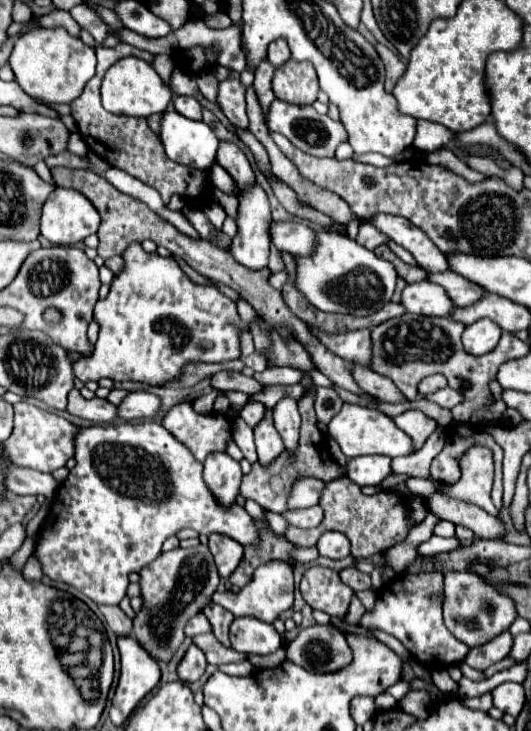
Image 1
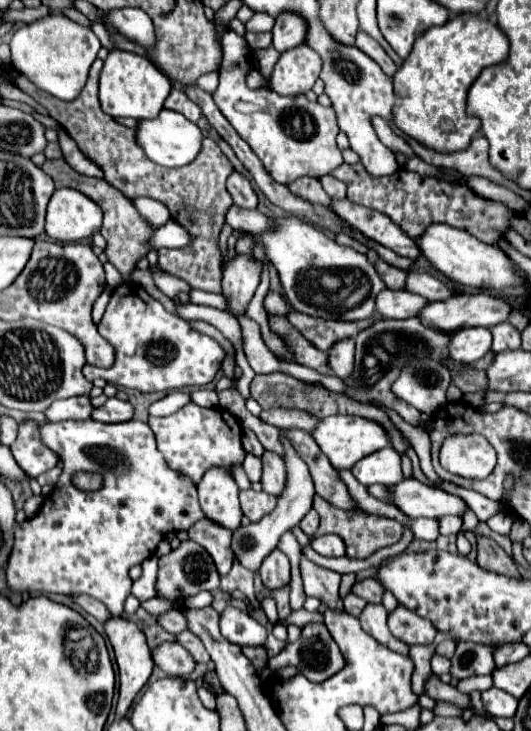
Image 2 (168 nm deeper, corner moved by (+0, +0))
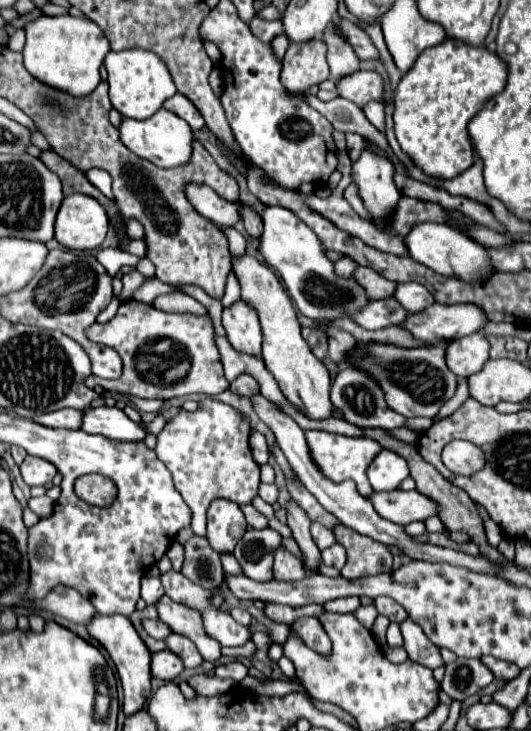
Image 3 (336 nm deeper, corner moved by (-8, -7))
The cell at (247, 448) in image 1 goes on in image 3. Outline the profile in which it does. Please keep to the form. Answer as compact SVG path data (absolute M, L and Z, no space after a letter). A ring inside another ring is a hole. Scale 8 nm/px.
M260 484L258 494L260 494L260 498L266 500L268 504L274 504L274 502L278 500L278 488L276 488L276 484Z

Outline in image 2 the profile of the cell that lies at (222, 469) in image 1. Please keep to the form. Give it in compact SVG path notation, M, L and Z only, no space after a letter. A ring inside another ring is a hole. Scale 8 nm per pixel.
M212 467L198 483L200 507L206 519L234 531L240 525L242 511L238 503L238 485L226 469Z

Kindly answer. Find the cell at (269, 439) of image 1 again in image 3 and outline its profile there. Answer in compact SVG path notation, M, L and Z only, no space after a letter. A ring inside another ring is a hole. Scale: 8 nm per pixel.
M288 500L286 516L288 516L288 526L294 532L294 540L298 542L302 554L306 554L306 562L310 562L310 566L314 566L314 570L318 570L320 550L318 550L318 546L314 544L314 540L310 536L310 518L308 518L308 514L302 510L302 506L298 506L298 502Z

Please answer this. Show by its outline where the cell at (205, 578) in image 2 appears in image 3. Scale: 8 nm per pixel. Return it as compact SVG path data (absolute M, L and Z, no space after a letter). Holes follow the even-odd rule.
M190 538L184 544L186 550L186 560L182 566L182 574L202 586L208 592L218 592L220 586L224 584L224 570L220 564L220 556L216 550L210 548L206 538Z

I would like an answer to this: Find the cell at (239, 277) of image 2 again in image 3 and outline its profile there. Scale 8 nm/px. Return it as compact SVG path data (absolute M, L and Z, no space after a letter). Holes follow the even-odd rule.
M240 298L230 308L224 308L224 312L222 312L222 326L226 328L228 342L238 352L256 354L256 356L260 354L262 330L260 330L258 314L246 300Z

